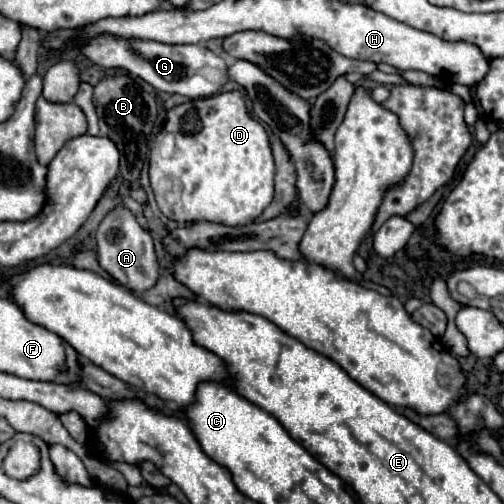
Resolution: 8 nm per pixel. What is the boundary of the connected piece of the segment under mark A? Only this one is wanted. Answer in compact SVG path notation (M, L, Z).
M116 206L114 210L110 210L98 226L96 242L98 242L100 266L120 286L128 288L130 292L146 292L154 288L154 284L158 282L158 260L154 252L154 240L146 230L142 230L142 226L134 220L130 210L122 206Z

